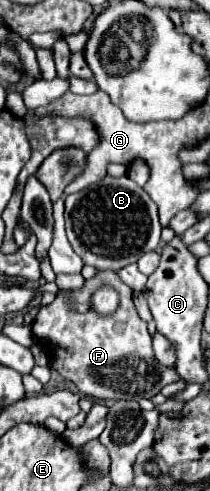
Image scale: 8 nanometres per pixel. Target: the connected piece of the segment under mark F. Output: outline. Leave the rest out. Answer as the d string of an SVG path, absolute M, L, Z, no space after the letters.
M99 270L91 280L85 280L81 290L71 292L71 298L75 302L89 302L91 294L101 286L107 284L113 286L119 294L121 294L121 306L113 316L99 316L95 312L85 312L79 314L77 310L73 310L67 302L63 302L63 292L57 294L57 298L49 304L43 306L31 326L33 336L39 342L47 342L51 346L53 358L51 358L51 368L55 368L65 380L73 382L83 394L93 396L93 398L101 398L101 400L141 400L141 398L153 398L155 394L161 392L163 386L179 380L179 374L175 368L165 368L161 366L155 356L153 356L153 348L151 348L151 336L147 332L147 322L143 322L133 306L133 296L131 296L131 288L127 288L127 284L123 284L123 280L119 280L119 276L115 272L103 272Z

